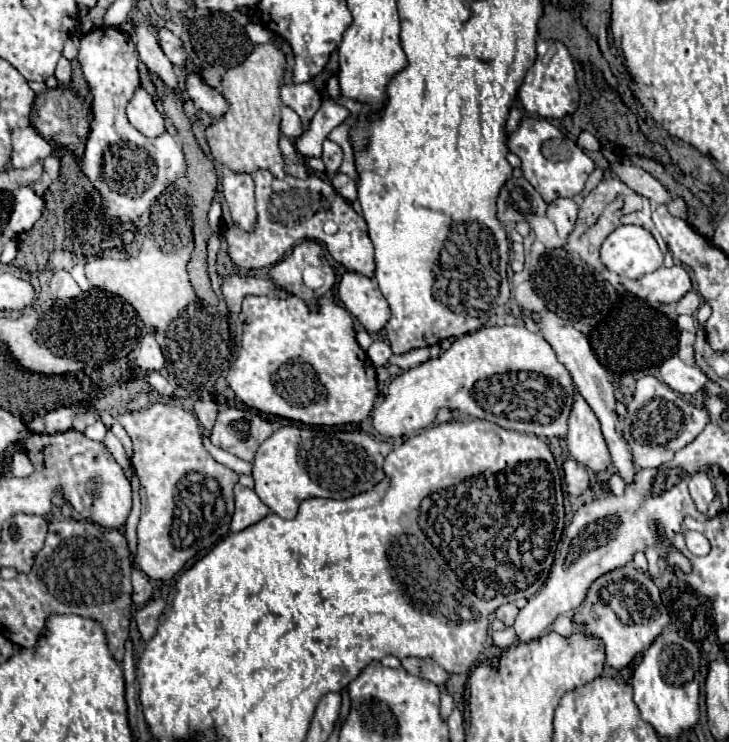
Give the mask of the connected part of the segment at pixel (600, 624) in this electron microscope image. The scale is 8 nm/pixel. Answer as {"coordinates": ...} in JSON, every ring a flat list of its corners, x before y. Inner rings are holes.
{"coordinates":[[624,566,606,576,598,578,586,596,584,608,574,614,578,628,584,626,584,632,596,634,606,644,606,664,612,668,626,668,636,654,642,654,652,646,652,640,670,624,670,614,662,604,658,586,652,578,644,576,642,570,634,566],[588,620,588,626,586,626]]}

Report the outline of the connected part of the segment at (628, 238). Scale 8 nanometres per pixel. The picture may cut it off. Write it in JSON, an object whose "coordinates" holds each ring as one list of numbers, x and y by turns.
{"coordinates":[[640,226,616,228,600,248,600,260,624,278,640,278,664,264,654,236]]}

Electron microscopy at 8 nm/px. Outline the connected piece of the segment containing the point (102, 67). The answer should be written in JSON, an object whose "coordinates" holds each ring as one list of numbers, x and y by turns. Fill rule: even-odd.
{"coordinates":[[96,28,80,40,78,54,82,72,90,84,92,92,92,114,90,134,86,140,86,152,82,160,82,170,102,194,102,214,116,224,112,230,112,240,104,240,102,248,120,248,122,244,132,244,134,226,150,210,150,206,160,196,160,186,176,182,186,170,186,160,182,146,170,134,158,138,146,138,126,118,126,106,140,88,138,80,138,52,130,34,118,28]]}

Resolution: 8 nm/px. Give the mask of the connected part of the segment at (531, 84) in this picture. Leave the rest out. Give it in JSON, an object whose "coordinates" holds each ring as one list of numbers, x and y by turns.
{"coordinates":[[538,42,536,44,536,62,526,72,526,78,518,90,522,106,542,118,564,118,578,108,578,84,574,62,562,42]]}

